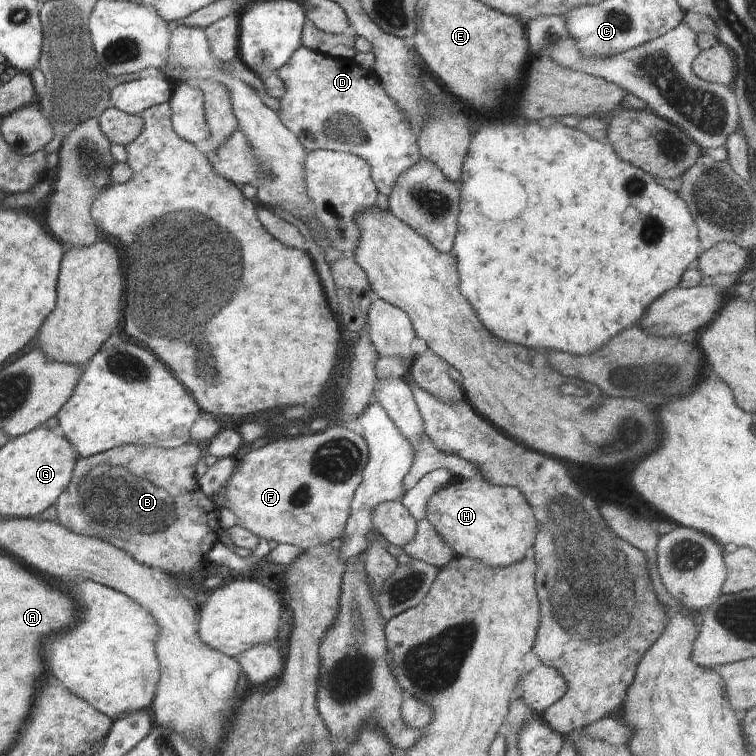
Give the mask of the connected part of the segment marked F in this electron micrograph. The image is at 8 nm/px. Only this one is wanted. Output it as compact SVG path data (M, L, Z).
M332 426L332 428L328 428L328 430L325 429L320 433L306 435L300 434L294 437L282 434L282 436L279 436L276 438L276 440L271 440L269 444L266 444L266 446L262 446L257 450L248 452L242 458L242 460L238 462L236 470L231 474L231 477L225 486L227 492L226 507L234 512L234 514L237 516L237 524L239 526L250 530L250 532L252 532L252 534L256 535L258 538L260 536L266 538L268 541L275 540L278 543L299 546L305 551L309 548L328 545L335 538L340 538L343 536L343 530L345 529L349 517L351 502L357 486L360 484L360 482L362 482L363 470L367 465L368 459L369 450L364 437L362 435L354 433L354 431L344 426Z

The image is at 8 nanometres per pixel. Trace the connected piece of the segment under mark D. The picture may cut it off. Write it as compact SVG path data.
M300 45L276 74L285 84L277 115L308 153L328 149L362 157L370 165L378 192L387 196L398 176L421 159L417 136L373 69Z

